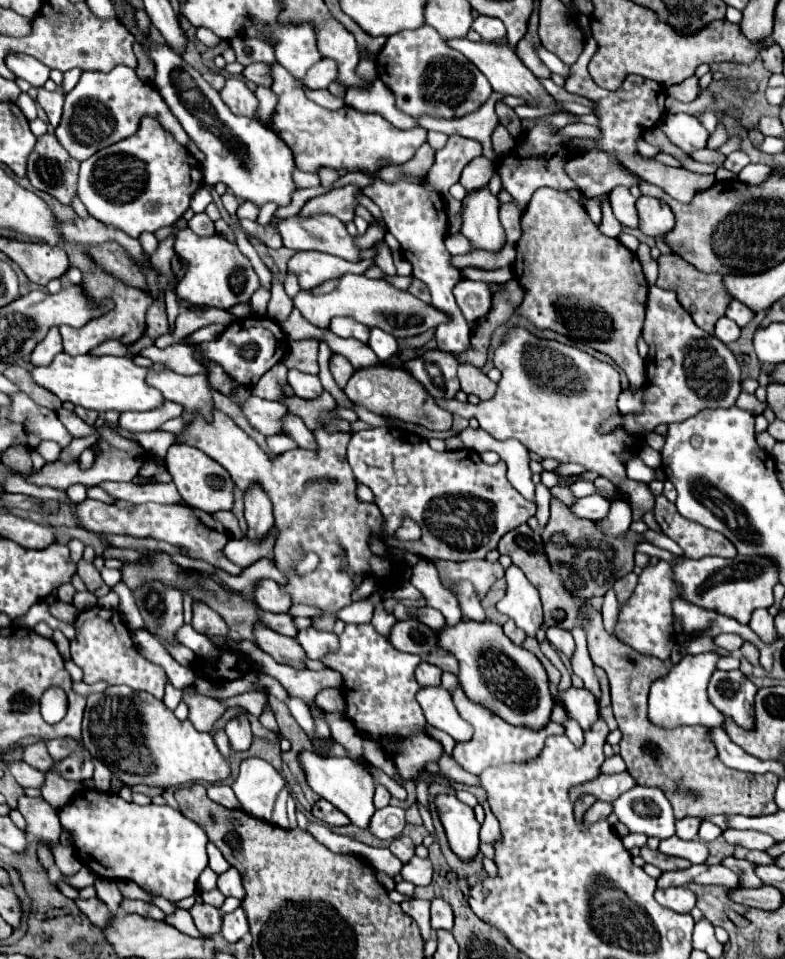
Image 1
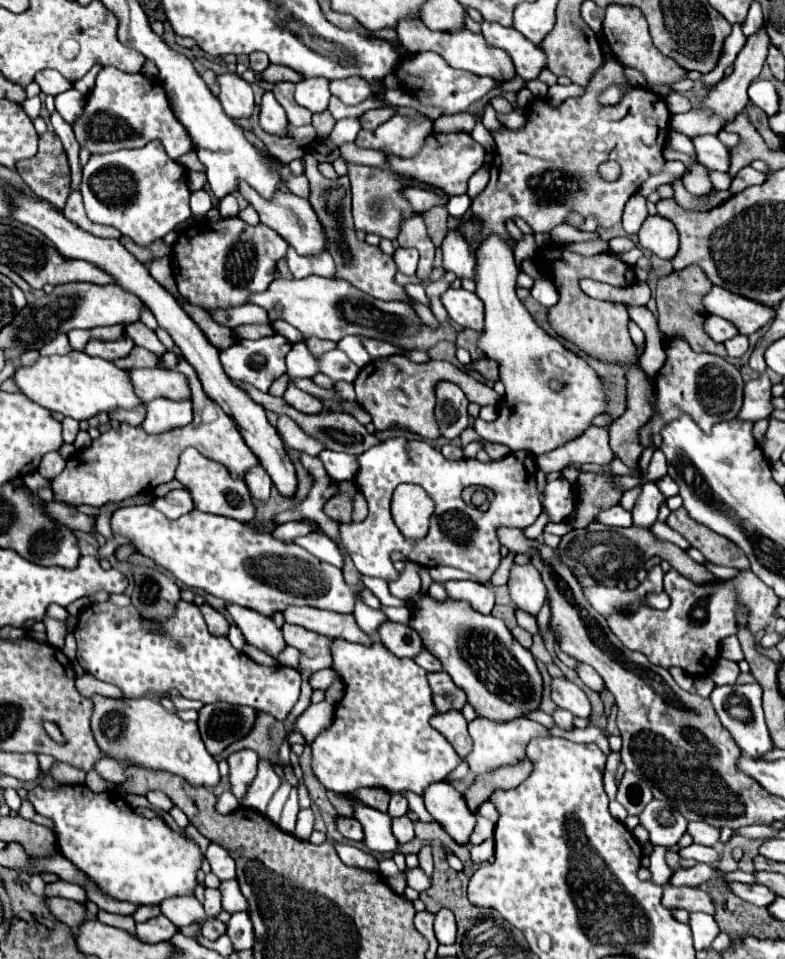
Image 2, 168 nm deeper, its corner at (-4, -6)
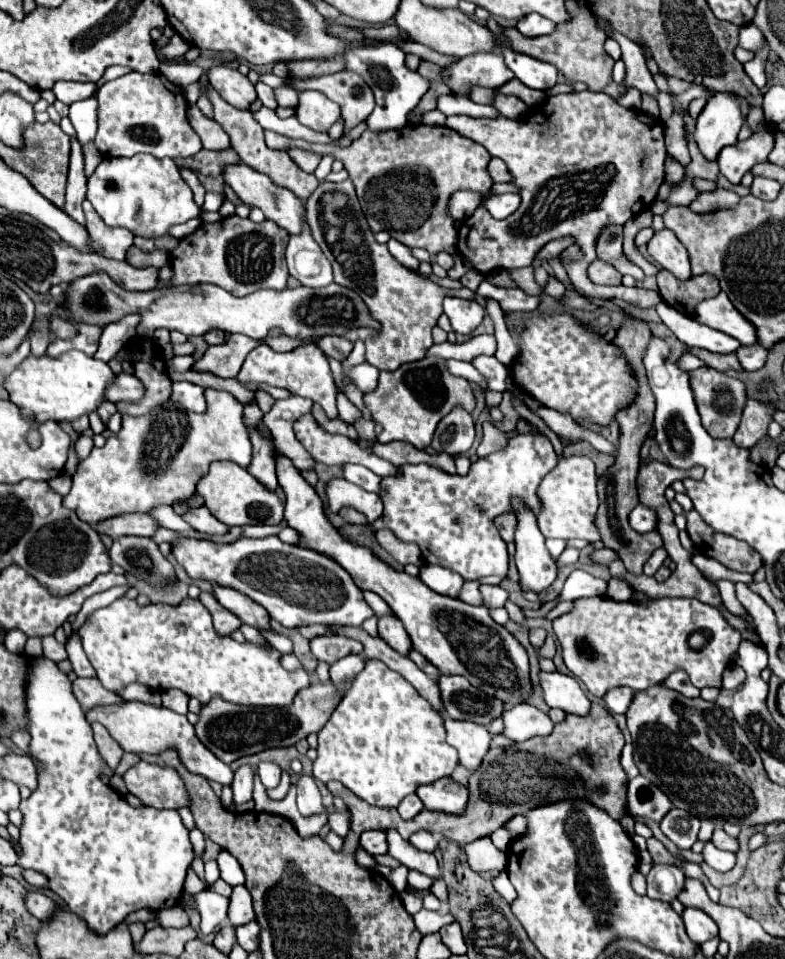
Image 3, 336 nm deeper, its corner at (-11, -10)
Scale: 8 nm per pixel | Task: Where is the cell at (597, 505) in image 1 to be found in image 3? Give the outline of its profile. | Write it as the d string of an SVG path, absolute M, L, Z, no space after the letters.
M637 505L637 507L631 511L631 515L629 515L629 525L631 525L631 529L637 531L637 533L649 533L649 531L655 529L657 517L655 517L655 513L653 513L651 509L647 509L647 507L643 507L643 505Z

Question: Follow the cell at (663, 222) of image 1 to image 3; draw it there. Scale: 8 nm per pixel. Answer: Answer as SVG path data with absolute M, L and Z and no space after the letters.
M667 229L655 231L655 235L653 235L653 239L649 241L647 247L649 247L649 255L663 269L671 271L679 279L689 279L691 277L687 251L685 251L683 243L679 243L679 239L675 239L673 231L667 231Z

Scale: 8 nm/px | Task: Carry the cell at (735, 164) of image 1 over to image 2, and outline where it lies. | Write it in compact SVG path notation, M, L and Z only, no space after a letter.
M744 167L744 169L740 169L740 171L738 171L738 175L734 177L730 191L736 195L736 193L744 191L746 187L752 187L752 185L762 185L764 181L766 181L766 175L764 175L764 173L756 171L756 169L752 169L752 167Z

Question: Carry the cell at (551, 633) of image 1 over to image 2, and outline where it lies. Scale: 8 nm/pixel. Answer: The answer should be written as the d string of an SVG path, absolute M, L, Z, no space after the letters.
M580 663L580 679L584 681L584 685L586 687L590 687L592 691L596 691L596 693L602 693L602 691L606 691L606 683L604 683L604 679L592 669L592 667L588 667L586 663Z

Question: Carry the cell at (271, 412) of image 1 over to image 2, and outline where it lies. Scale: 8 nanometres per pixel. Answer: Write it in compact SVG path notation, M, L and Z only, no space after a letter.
M280 415L280 419L278 419L278 433L280 433L282 441L288 447L292 447L292 449L296 449L300 453L308 453L312 457L318 457L320 451L326 449L322 441L318 441L318 439L310 437L308 433L304 433L302 427L294 419L290 419L288 415Z

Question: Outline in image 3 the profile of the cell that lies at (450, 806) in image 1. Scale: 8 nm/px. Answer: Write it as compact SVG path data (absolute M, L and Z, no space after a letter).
M451 777L439 779L431 785L421 785L417 789L417 795L429 811L463 815L463 811L467 809L467 787L453 781Z

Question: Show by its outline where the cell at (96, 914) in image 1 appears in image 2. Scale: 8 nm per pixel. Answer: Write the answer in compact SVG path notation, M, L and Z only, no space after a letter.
M46 897L46 907L58 921L68 925L70 929L76 927L76 923L80 923L80 919L86 919L86 909L80 907L80 903L72 903L62 897Z

